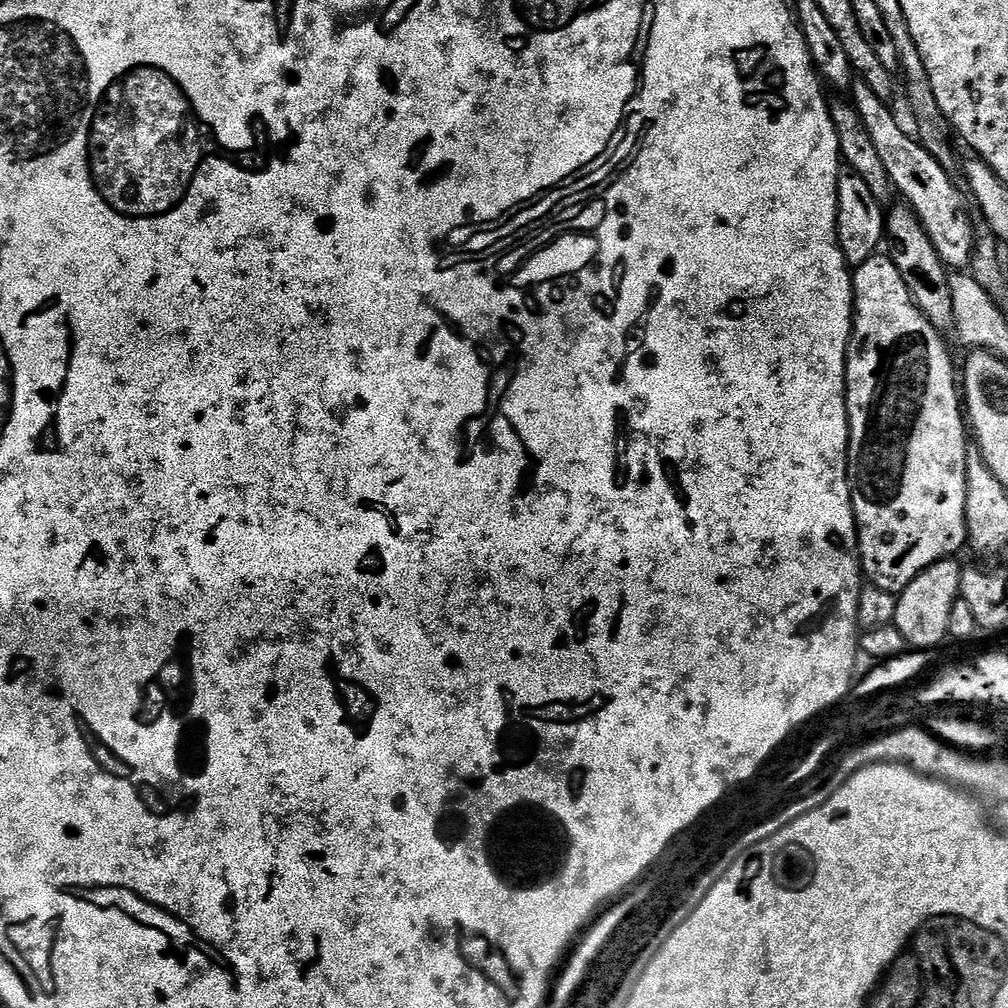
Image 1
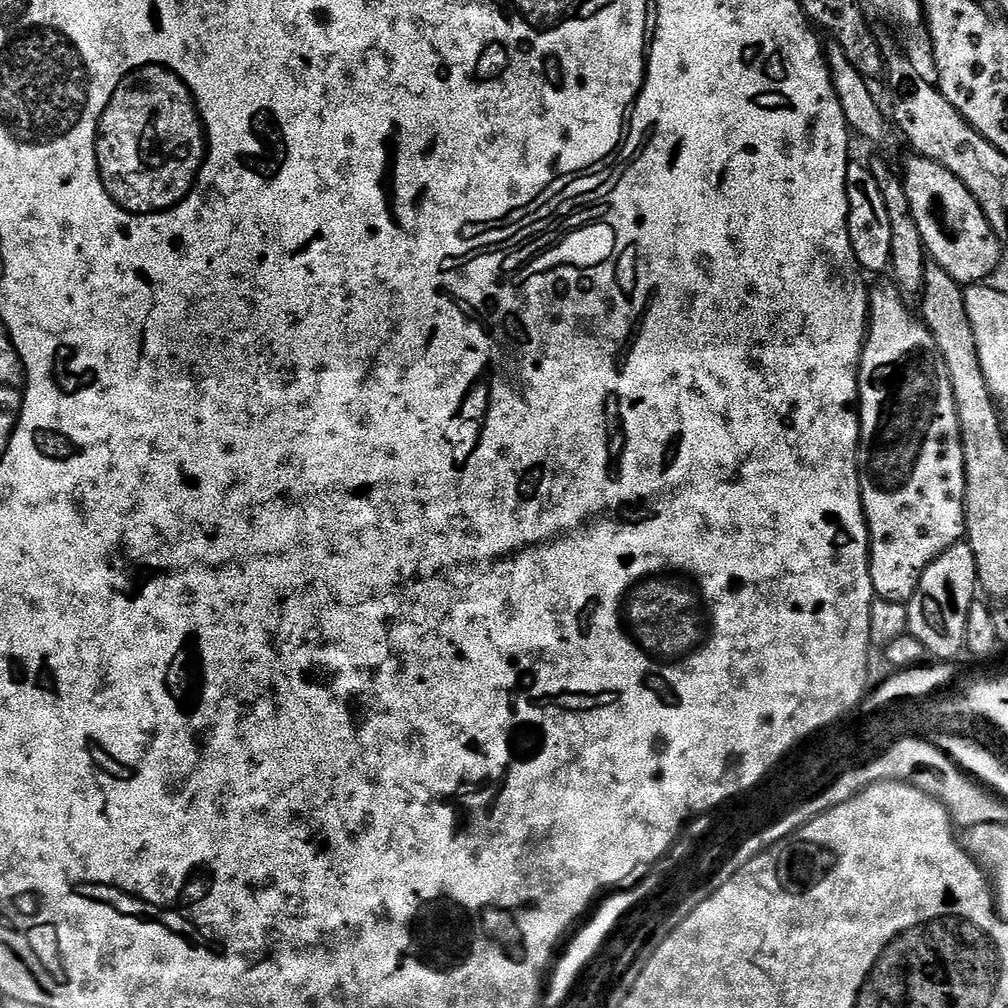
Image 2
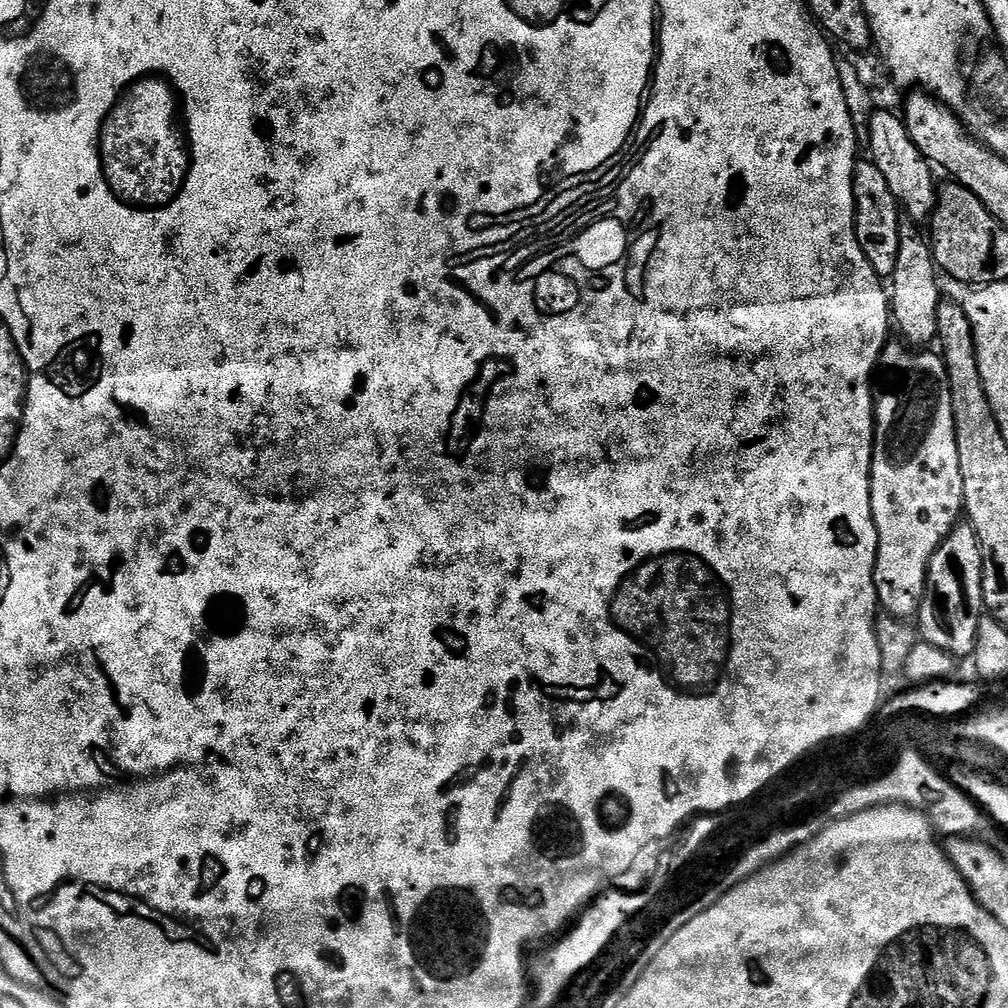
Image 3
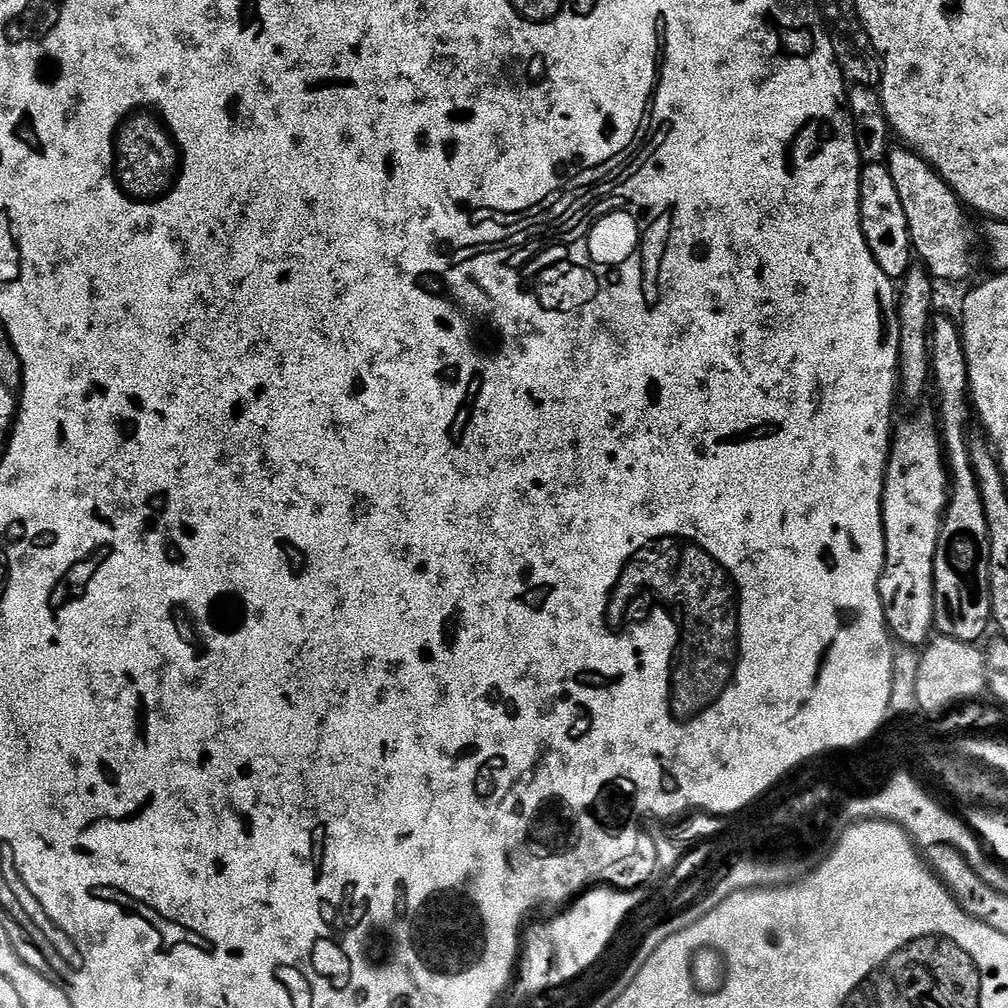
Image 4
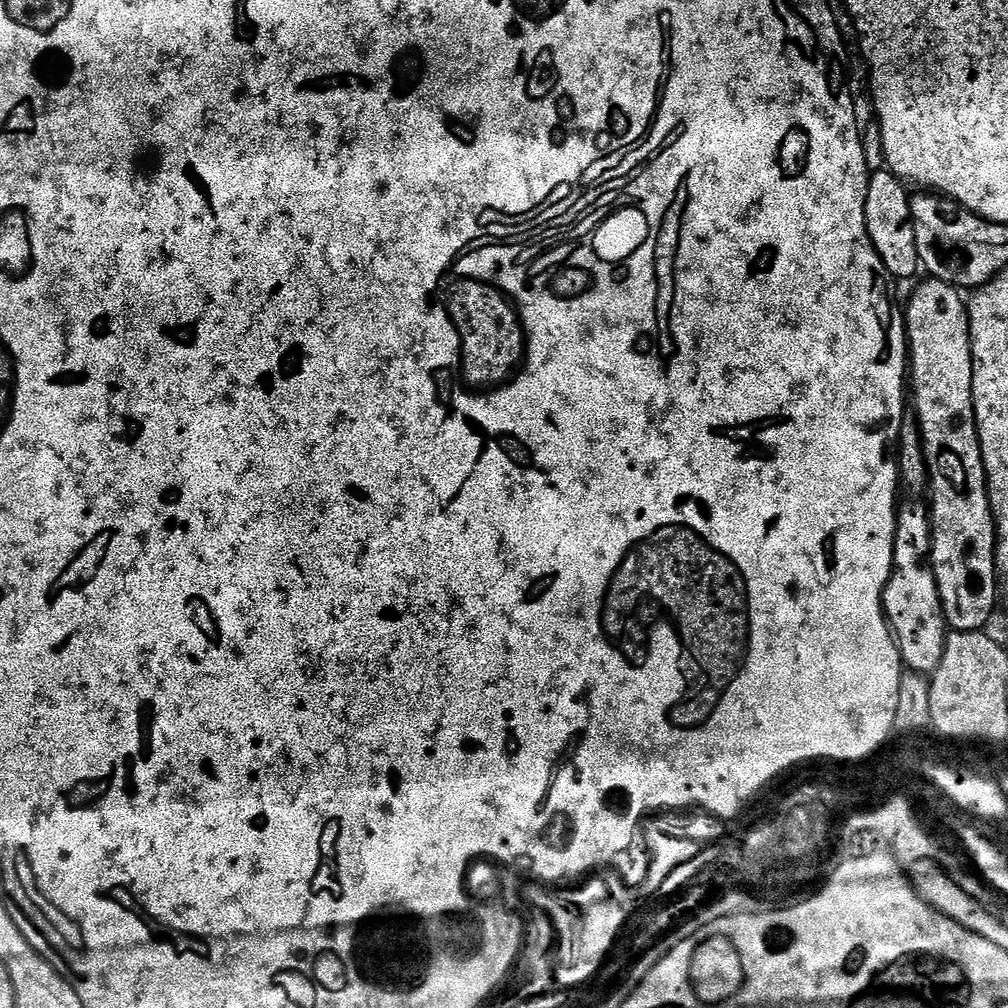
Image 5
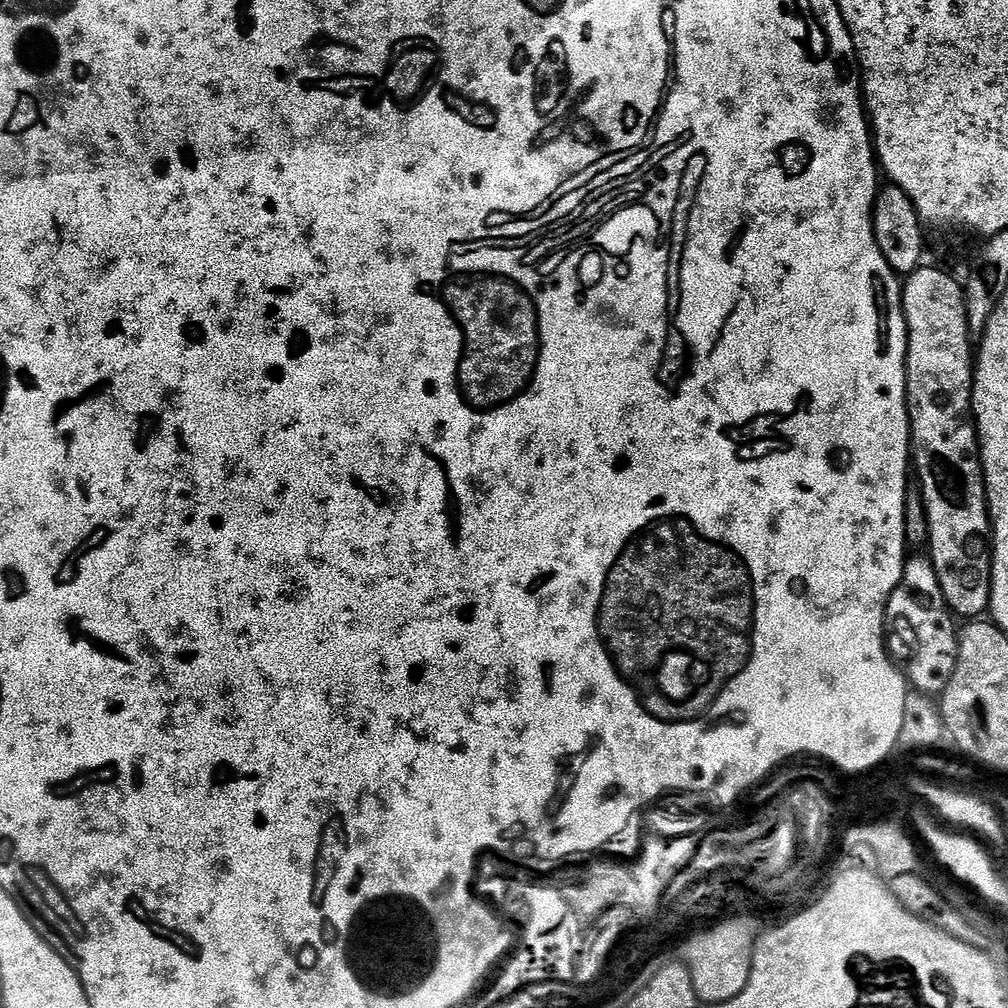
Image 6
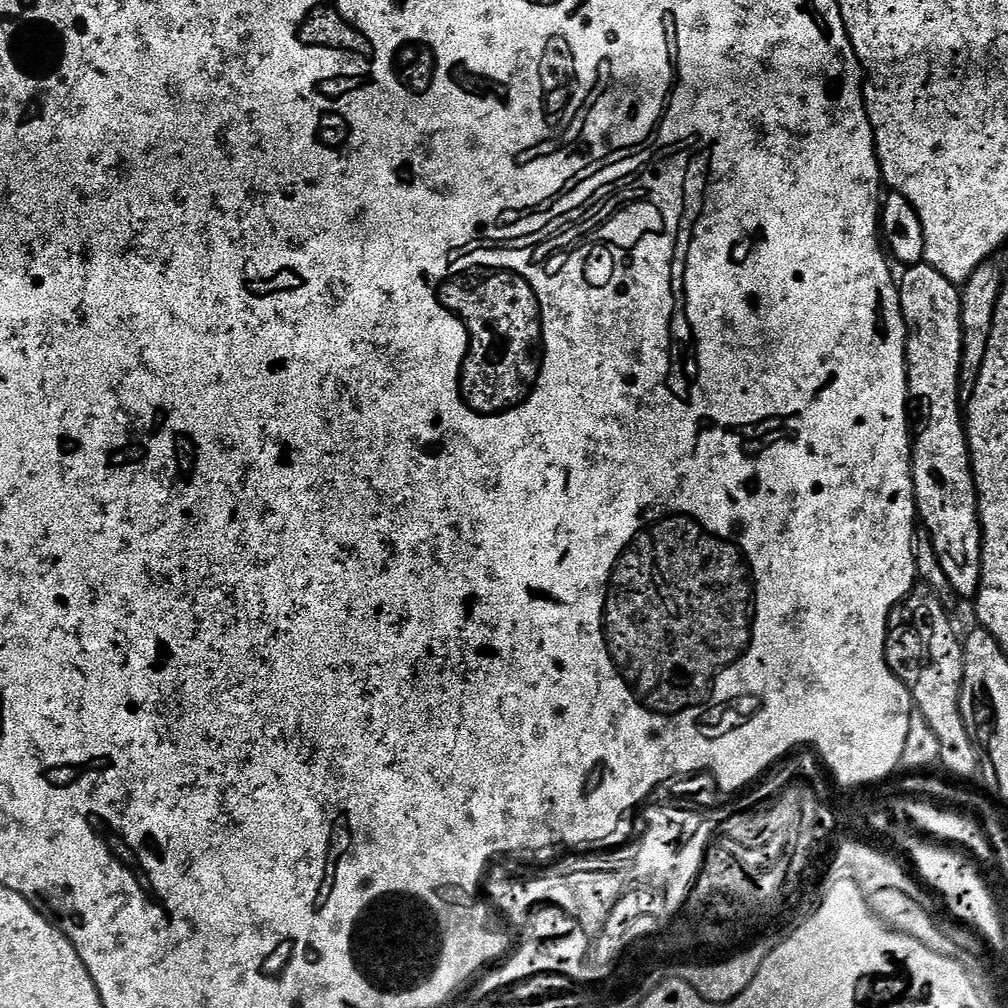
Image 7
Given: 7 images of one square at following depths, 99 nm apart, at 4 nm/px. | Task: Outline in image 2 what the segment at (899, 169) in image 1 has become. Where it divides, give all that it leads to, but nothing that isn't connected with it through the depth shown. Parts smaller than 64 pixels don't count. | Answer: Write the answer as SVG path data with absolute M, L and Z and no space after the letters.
M912 154L909 157L902 179L914 222L918 222L918 234L922 234L925 253L931 263L942 266L942 270L961 286L984 284L998 266L1002 253L1000 240L990 222L986 222L986 214L982 214L978 202L974 202L974 194L970 194L950 170L925 156Z

